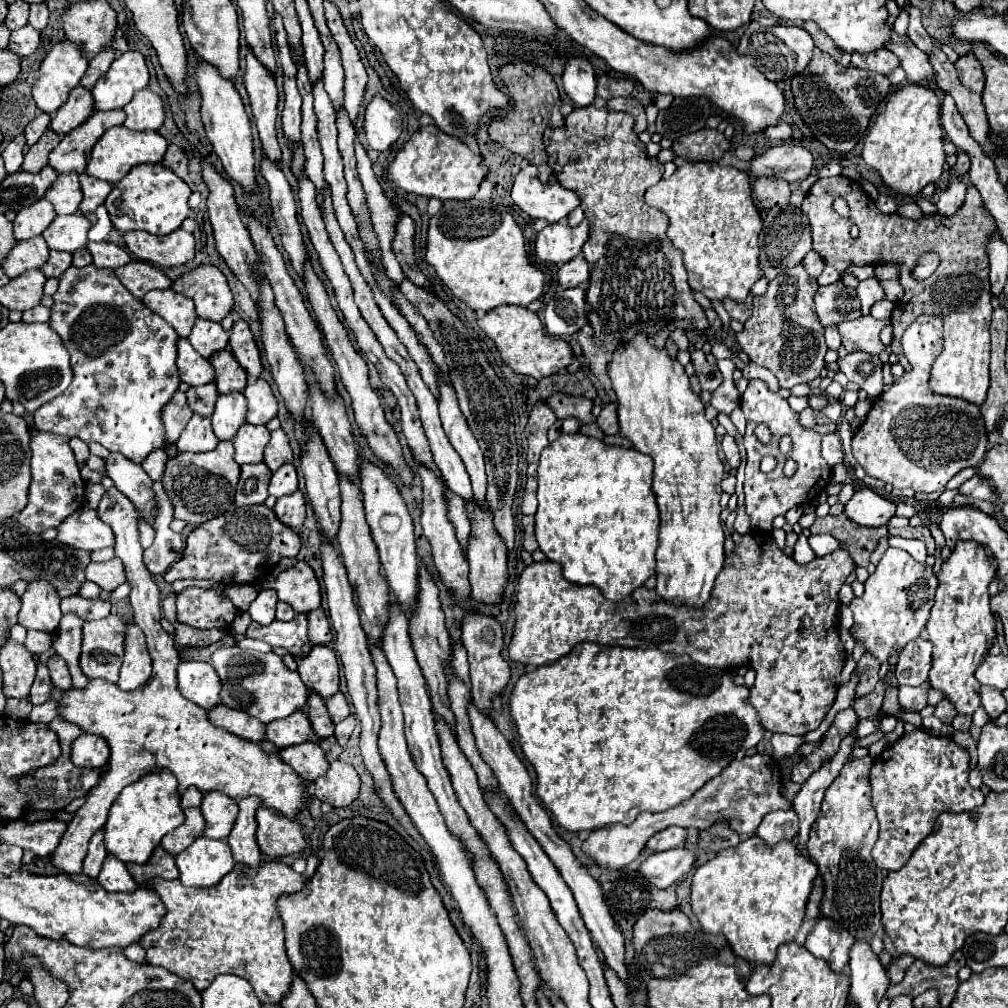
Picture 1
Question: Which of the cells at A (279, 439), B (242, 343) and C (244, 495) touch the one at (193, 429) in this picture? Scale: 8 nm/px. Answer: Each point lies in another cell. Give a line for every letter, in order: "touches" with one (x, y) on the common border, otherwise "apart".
A: apart
B: apart
C: apart

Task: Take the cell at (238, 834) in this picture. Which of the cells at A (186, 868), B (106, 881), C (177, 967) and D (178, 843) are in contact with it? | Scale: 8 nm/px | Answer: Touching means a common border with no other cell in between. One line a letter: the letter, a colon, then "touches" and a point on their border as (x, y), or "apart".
A: touches (231, 850)
B: apart
C: touches (249, 865)
D: apart

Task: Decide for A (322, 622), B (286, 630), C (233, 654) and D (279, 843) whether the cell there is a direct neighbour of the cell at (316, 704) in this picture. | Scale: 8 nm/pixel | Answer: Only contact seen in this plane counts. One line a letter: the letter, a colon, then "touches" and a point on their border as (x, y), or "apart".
A: apart
B: apart
C: touches (306, 700)
D: apart

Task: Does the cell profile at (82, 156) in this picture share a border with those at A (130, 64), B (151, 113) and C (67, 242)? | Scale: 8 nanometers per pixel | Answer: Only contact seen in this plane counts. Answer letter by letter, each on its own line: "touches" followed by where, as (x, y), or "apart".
A: touches (109, 109)
B: touches (125, 115)
C: apart

